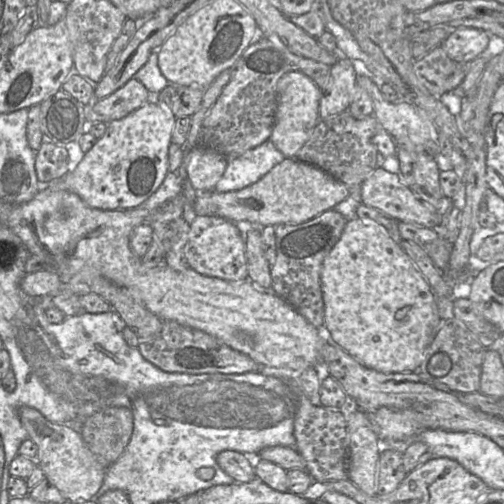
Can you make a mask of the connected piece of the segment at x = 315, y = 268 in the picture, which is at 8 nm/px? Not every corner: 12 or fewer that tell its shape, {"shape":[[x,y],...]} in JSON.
{"shape":[[347,220],[275,226],[271,291],[319,330],[322,263]]}

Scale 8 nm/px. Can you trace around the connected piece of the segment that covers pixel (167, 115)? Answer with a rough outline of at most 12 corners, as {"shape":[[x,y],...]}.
{"shape":[[146,102],[107,124],[42,187],[92,208],[142,205],[160,186],[176,117]]}

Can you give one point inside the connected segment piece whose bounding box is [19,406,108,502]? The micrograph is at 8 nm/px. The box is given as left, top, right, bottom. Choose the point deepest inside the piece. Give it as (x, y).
(66, 461)

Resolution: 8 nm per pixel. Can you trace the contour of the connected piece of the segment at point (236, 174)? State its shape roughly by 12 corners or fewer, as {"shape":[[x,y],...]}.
{"shape":[[268,139],[237,157],[213,191],[251,186],[285,158]]}

